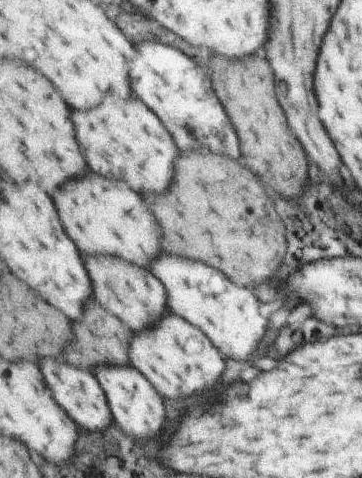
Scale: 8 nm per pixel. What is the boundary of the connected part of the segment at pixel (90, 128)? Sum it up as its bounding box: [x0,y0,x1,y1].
[73,92,179,192]

